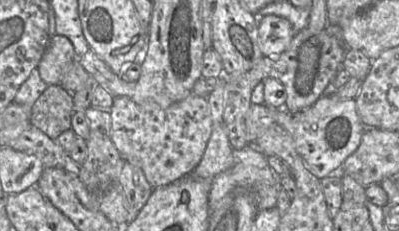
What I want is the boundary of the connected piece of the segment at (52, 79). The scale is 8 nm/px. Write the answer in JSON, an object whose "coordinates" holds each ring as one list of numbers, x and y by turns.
{"coordinates":[[51,35,36,70,47,85,59,85,64,71,76,59,73,44,67,37]]}

